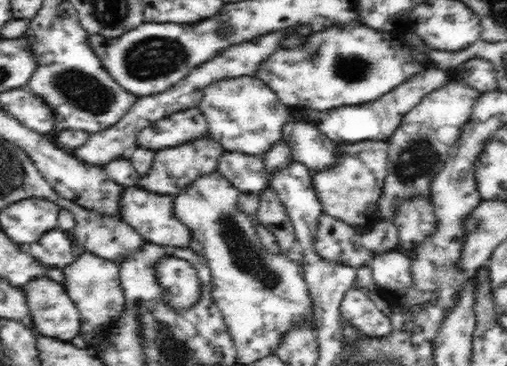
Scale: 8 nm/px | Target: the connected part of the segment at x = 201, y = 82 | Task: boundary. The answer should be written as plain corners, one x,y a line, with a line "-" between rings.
298,25
278,31
277,33
268,33
261,37
253,38
253,40
241,42
241,45
229,46
221,55
215,56
212,60
193,68
184,79
170,86
167,90
161,91
159,94
152,94
151,96
138,97
137,102
115,126
92,134
83,146
65,151
72,153
72,156
78,158
81,162
102,167
112,160
124,157
129,158
131,155
129,152
132,153
136,148
136,139
141,130
149,128
157,120
167,118
170,114
197,107
201,102
204,90
212,82
223,81
228,78
253,77
253,74
257,73
259,66
280,48
285,39
289,37
305,38
312,33
313,30
310,29
309,25

